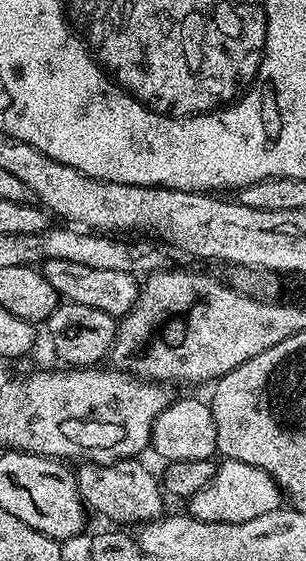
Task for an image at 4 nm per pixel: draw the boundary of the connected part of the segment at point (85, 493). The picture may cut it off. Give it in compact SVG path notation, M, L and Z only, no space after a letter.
M131 459L117 461L111 465L82 463L82 466L77 466L78 490L83 502L93 512L95 509L96 512L103 513L110 523L122 523L118 521L145 523L159 520L164 513L162 510L164 490L156 473L153 473L148 466L141 465L140 462L141 460Z

